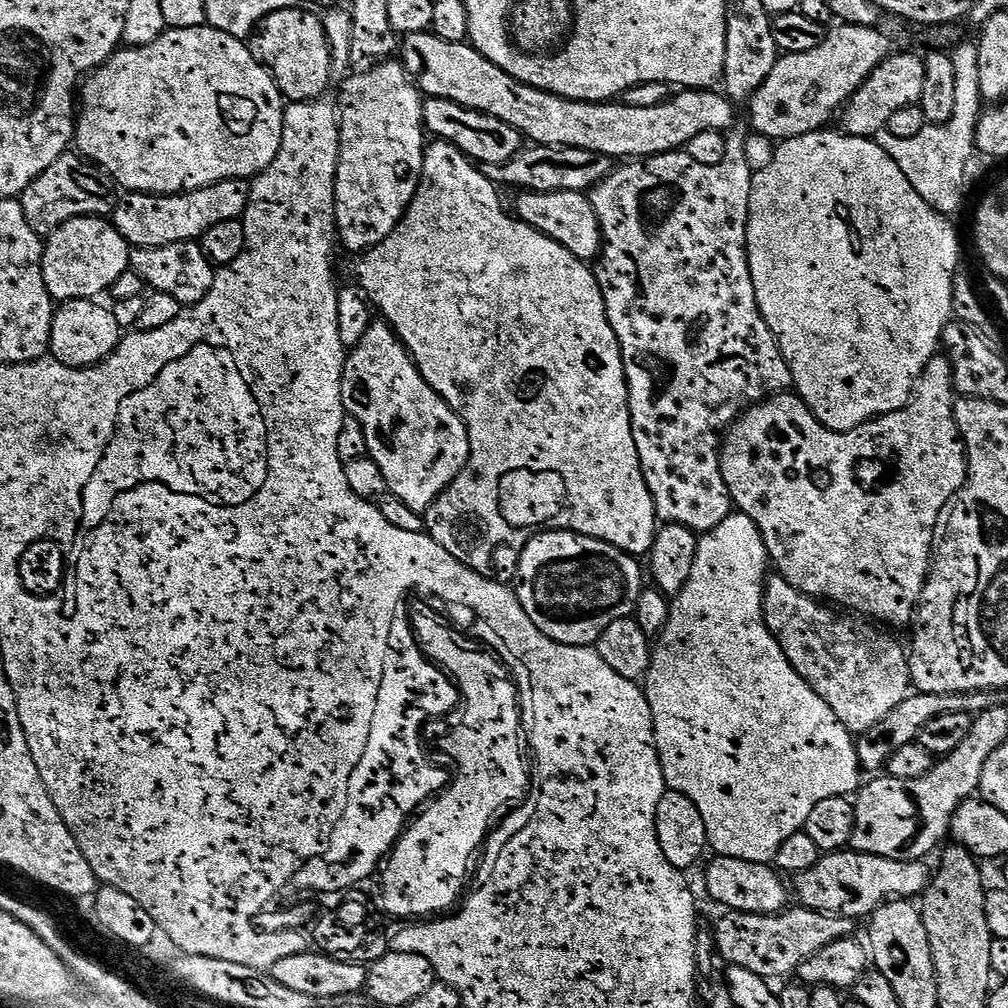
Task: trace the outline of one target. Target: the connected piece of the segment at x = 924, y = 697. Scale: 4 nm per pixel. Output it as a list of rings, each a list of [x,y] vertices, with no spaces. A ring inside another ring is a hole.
[[[972,690],[967,694],[910,694],[896,707],[886,718],[868,729],[863,737],[864,741],[856,744],[856,756],[860,760],[860,767],[865,773],[876,774],[887,765],[888,759],[893,756],[902,746],[913,743],[923,732],[935,716],[944,716],[948,712],[967,712],[979,714],[988,708],[997,707],[997,693],[992,690]]]

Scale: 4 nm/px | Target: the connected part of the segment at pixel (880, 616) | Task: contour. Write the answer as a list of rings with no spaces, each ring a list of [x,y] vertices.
[[[937,354],[924,368],[924,373],[916,382],[912,399],[904,407],[896,412],[888,412],[885,416],[877,416],[875,420],[867,420],[849,432],[830,430],[795,394],[777,394],[761,400],[759,404],[751,405],[740,419],[727,429],[719,451],[720,469],[728,492],[732,496],[732,503],[757,524],[768,551],[771,567],[779,576],[786,578],[786,582],[790,582],[794,590],[802,590],[802,594],[815,596],[821,602],[831,602],[841,609],[851,610],[881,625],[913,623],[914,609],[920,603],[920,595],[928,580],[928,570],[934,555],[932,531],[935,530],[939,520],[941,523],[946,509],[955,500],[956,493],[960,491],[964,479],[968,477],[968,454],[964,451],[964,439],[961,438],[956,425],[953,403],[952,364],[948,361],[947,355]]]

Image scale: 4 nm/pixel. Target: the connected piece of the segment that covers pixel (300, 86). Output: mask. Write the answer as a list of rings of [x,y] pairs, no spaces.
[[[283,8],[271,12],[252,33],[248,45],[254,58],[272,73],[281,95],[289,103],[321,99],[327,93],[330,76],[334,74],[332,50],[323,19],[315,11]]]

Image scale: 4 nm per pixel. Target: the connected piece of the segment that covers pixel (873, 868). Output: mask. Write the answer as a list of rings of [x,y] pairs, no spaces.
[[[841,850],[821,855],[810,870],[795,877],[794,896],[801,905],[816,912],[831,912],[849,918],[871,917],[881,904],[897,898],[916,898],[930,881],[927,863],[919,860],[891,860],[870,853]]]

